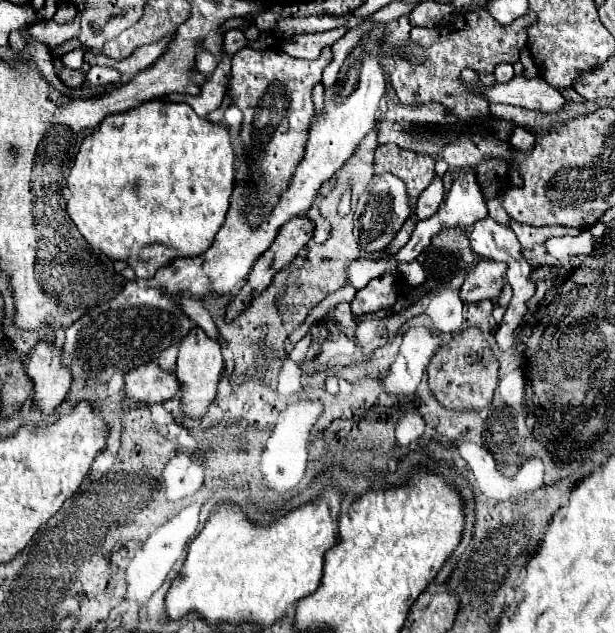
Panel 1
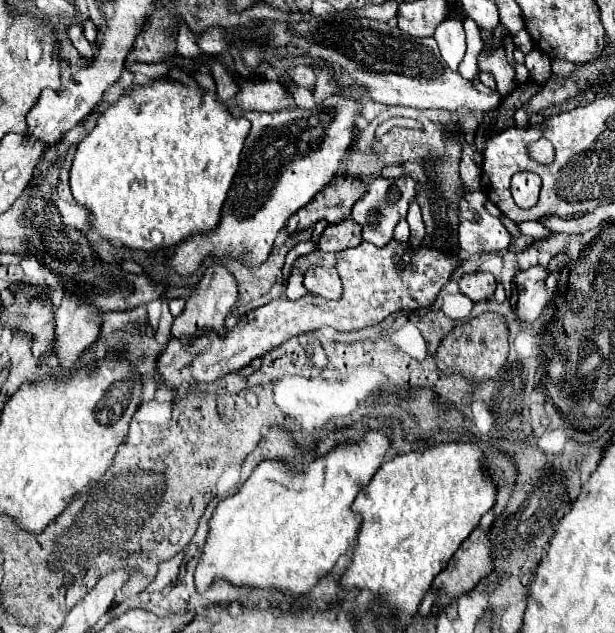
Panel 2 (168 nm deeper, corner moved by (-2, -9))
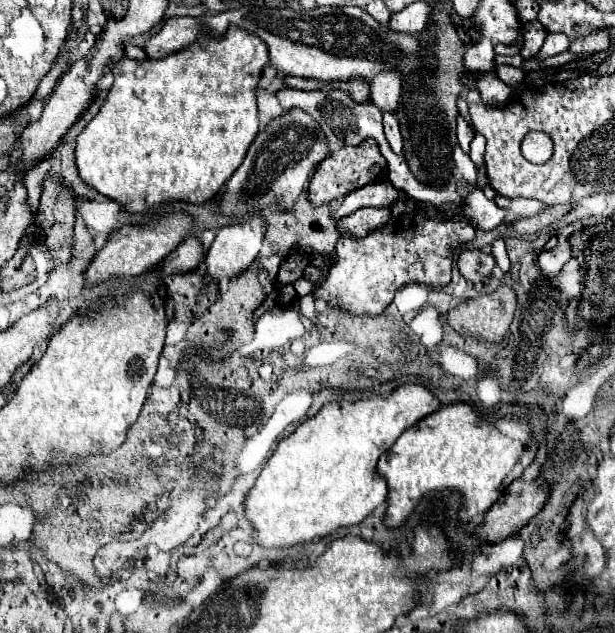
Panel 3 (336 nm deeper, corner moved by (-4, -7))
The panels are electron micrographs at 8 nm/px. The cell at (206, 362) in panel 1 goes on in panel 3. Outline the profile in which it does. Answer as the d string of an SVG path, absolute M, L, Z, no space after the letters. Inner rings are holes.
M251 215L241 223L221 227L207 251L207 275L215 281L235 277L245 271L259 255L265 233L265 219Z

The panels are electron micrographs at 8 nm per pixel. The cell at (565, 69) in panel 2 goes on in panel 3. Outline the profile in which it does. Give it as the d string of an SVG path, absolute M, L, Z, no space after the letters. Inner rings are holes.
M547 33L547 39L535 57L545 59L545 57L553 57L561 53L561 43L569 43L569 37L565 33Z

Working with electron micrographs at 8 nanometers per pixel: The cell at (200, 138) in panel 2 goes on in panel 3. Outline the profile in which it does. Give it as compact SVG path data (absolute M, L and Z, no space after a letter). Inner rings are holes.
M229 25L227 31L221 37L213 37L213 35L199 35L199 41L195 41L191 47L183 47L181 51L175 51L167 57L161 59L145 59L145 61L137 61L137 59L129 59L129 57L121 57L119 63L111 63L111 73L115 75L115 83L111 87L111 91L107 93L107 99L103 101L99 113L87 123L87 127L83 129L83 133L77 137L77 147L75 147L75 157L77 157L77 169L79 175L83 177L83 181L97 189L99 193L103 193L109 199L121 201L121 205L131 211L131 213L145 213L149 207L159 207L165 201L189 201L189 203L203 203L211 197L215 197L223 183L235 173L235 169L239 167L239 163L243 161L249 145L253 143L255 135L257 135L257 127L259 127L259 113L257 113L257 83L261 79L263 67L269 61L269 49L265 45L263 39L259 39L257 35L249 33L247 29L241 29L237 25Z

